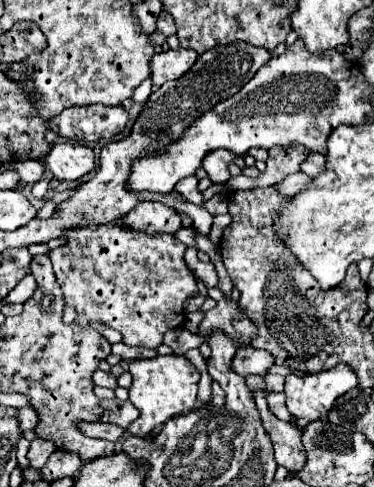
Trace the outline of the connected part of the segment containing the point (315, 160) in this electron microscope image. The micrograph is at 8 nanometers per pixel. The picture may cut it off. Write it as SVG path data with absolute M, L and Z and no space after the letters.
M309 153L309 155L307 155L307 163L303 163L303 169L301 169L301 171L315 179L319 173L325 171L325 155Z

